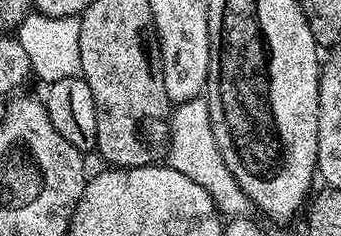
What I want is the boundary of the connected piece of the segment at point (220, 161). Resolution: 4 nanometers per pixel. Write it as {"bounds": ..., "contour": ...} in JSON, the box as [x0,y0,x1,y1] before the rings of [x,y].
{"bounds":[165,99,245,218],"contour":[[[206,99],[190,100],[172,107],[165,160],[170,168],[185,174],[185,178],[191,178],[197,186],[206,190],[224,217],[239,218],[244,215],[245,197],[241,186],[237,186],[237,178],[229,174],[229,166],[225,166],[225,158],[221,158],[221,150],[217,150],[217,138],[213,138],[213,122],[209,122]]]}

